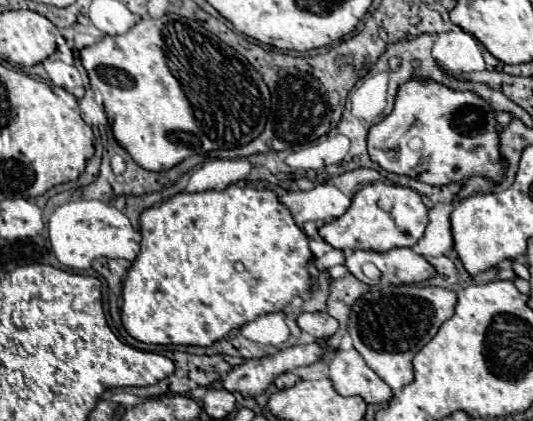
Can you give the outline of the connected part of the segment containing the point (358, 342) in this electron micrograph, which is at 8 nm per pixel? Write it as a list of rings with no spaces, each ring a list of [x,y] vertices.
[[[377,287],[351,305],[349,329],[353,347],[365,359],[365,363],[393,389],[399,391],[413,381],[411,359],[427,345],[441,323],[455,313],[457,293],[443,287]]]

